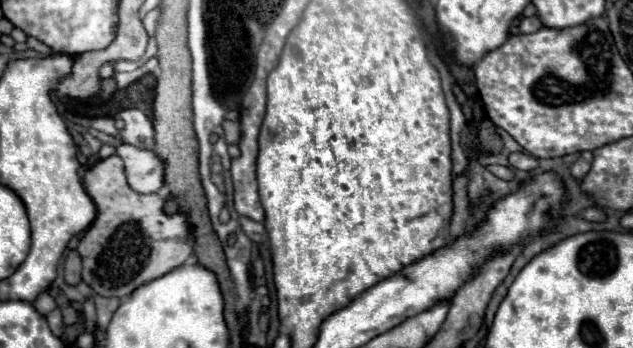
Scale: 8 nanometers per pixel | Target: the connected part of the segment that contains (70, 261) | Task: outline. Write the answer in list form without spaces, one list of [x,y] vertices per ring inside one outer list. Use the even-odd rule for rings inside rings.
[[[75,250],[65,258],[65,282],[69,286],[77,286],[81,282],[81,256]]]

